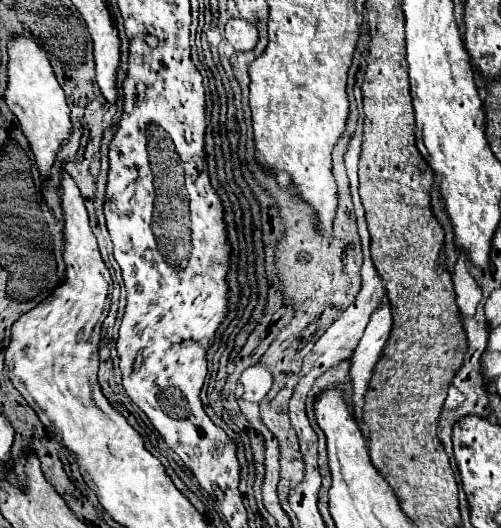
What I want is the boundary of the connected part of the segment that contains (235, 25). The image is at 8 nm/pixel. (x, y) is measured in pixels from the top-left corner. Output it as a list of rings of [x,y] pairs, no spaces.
[[[233,18],[225,24],[225,38],[235,52],[249,52],[257,44],[257,28],[247,20]]]

